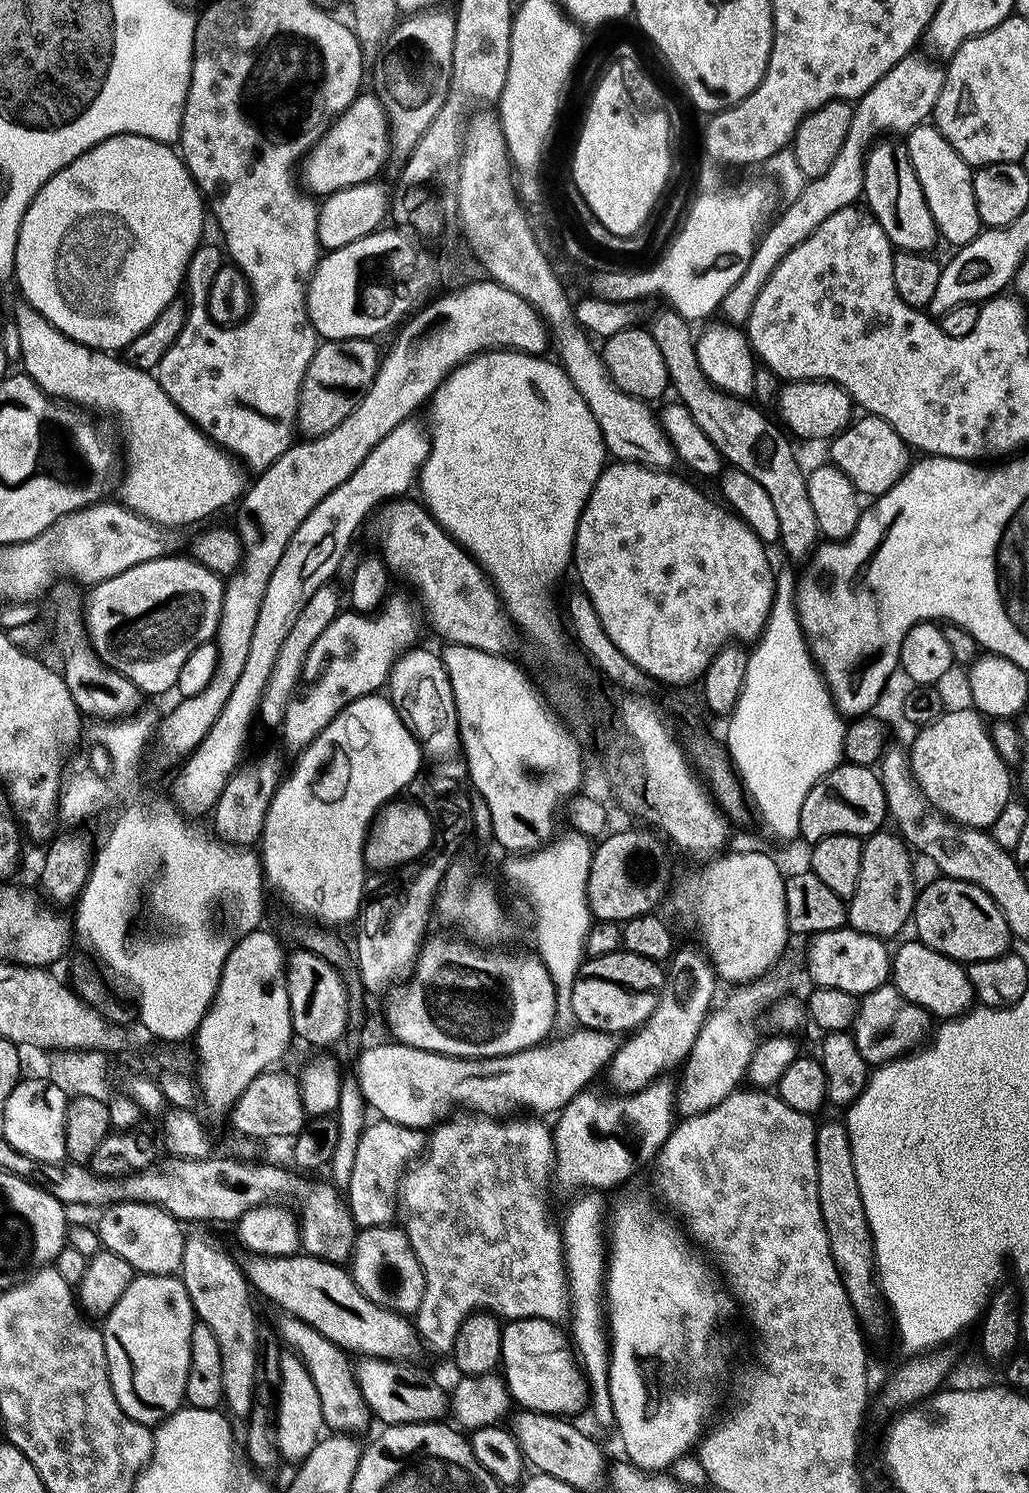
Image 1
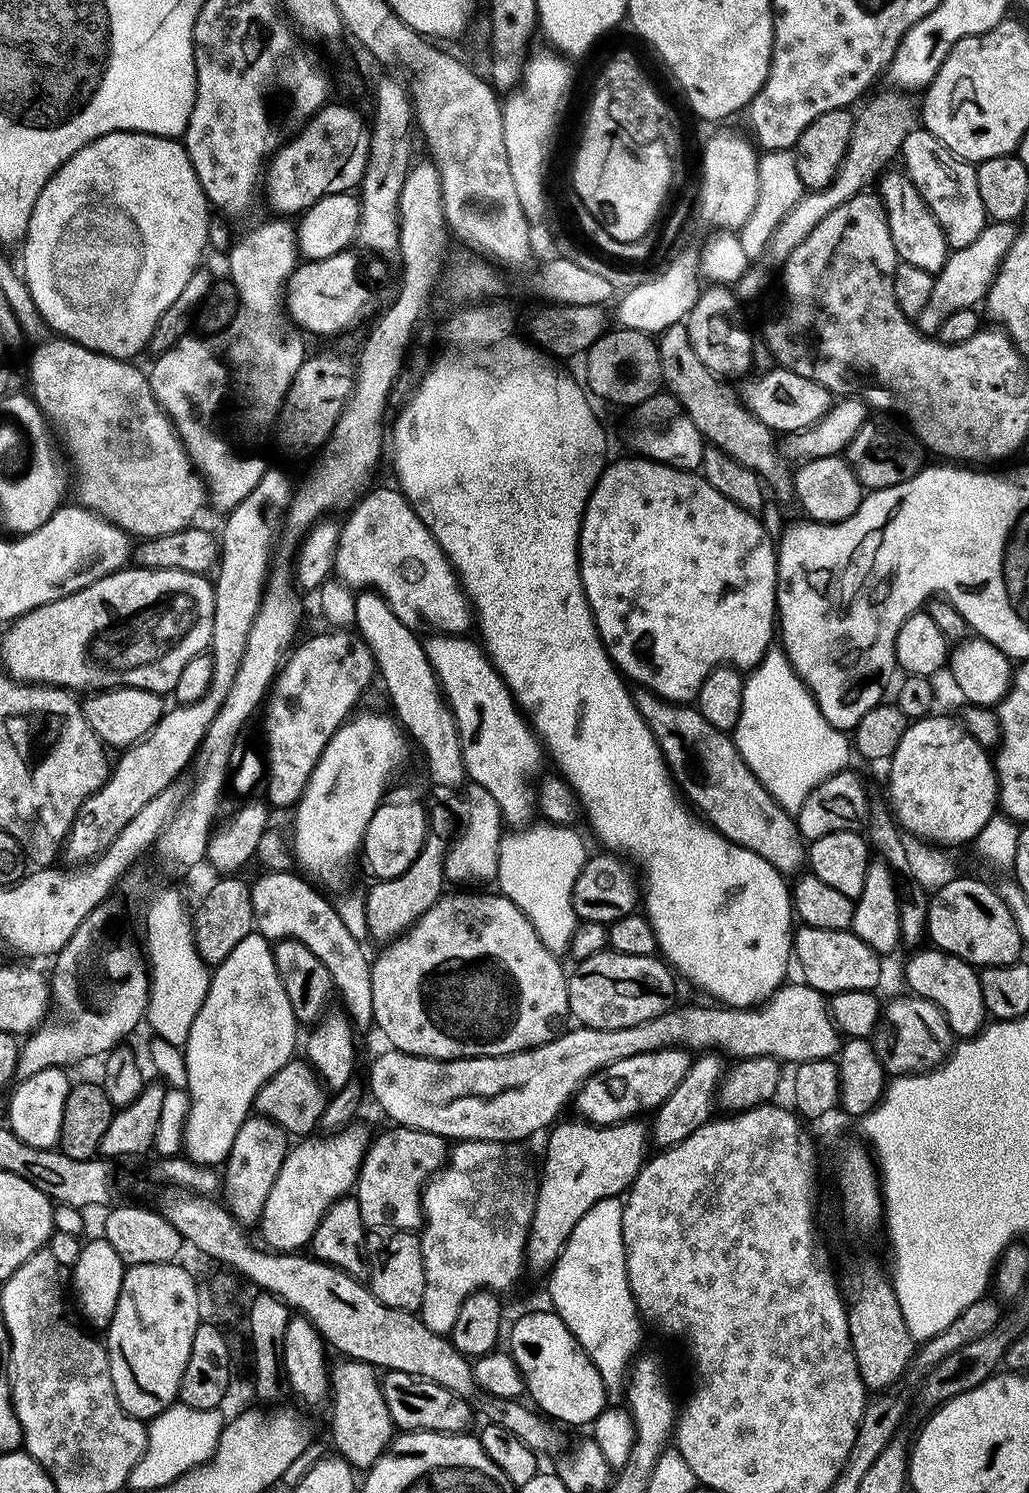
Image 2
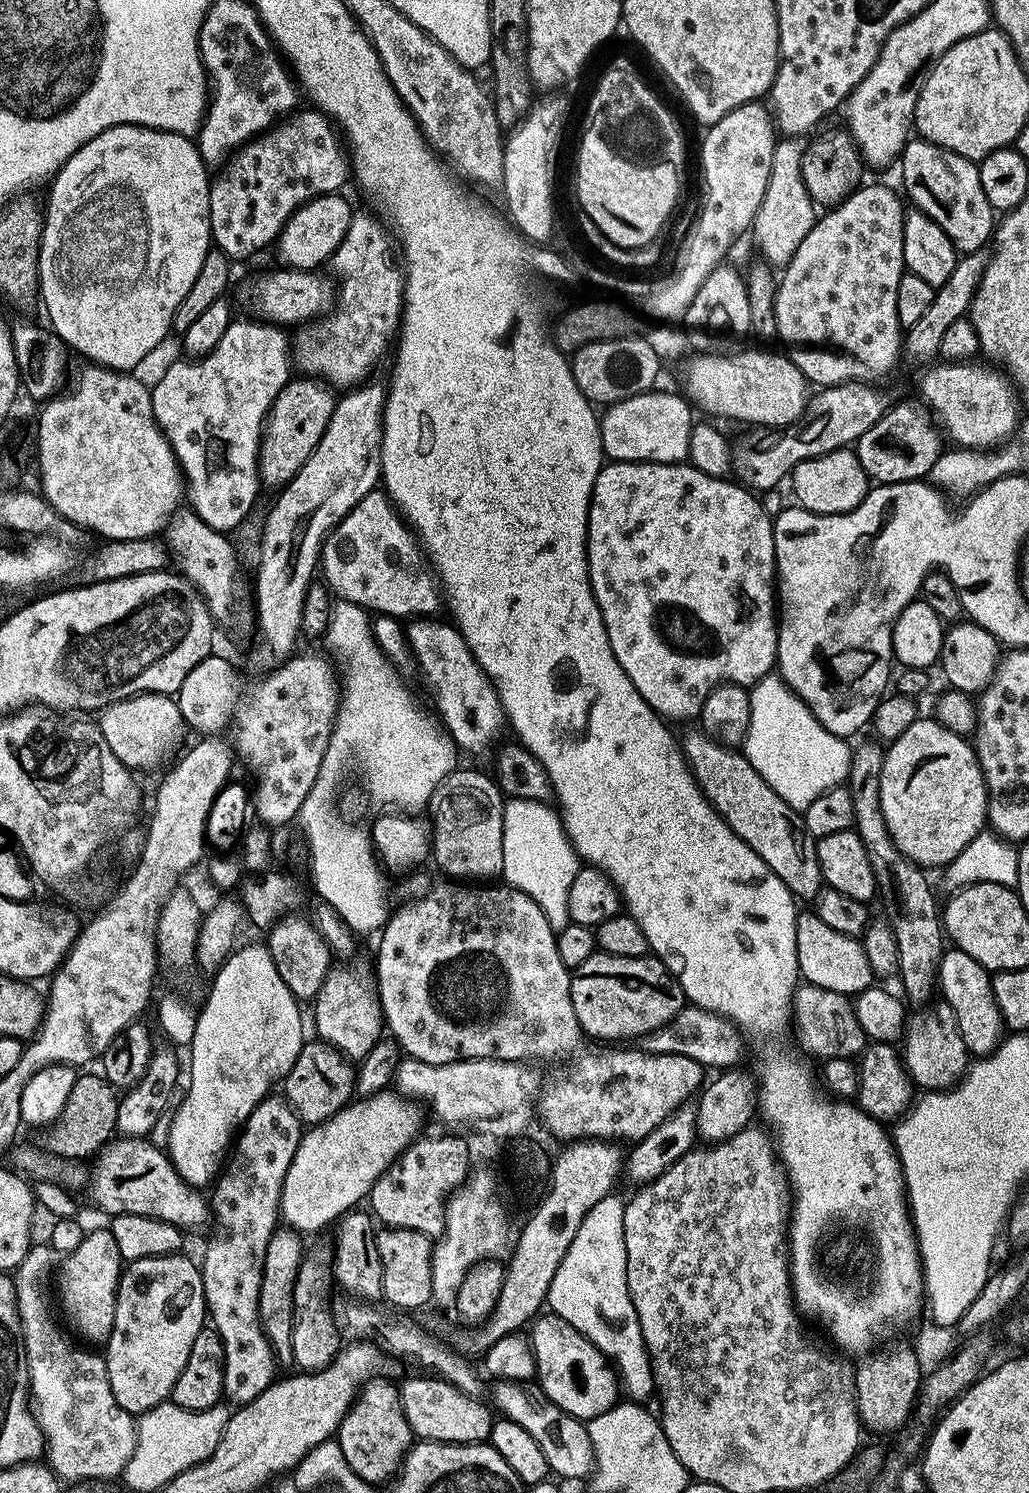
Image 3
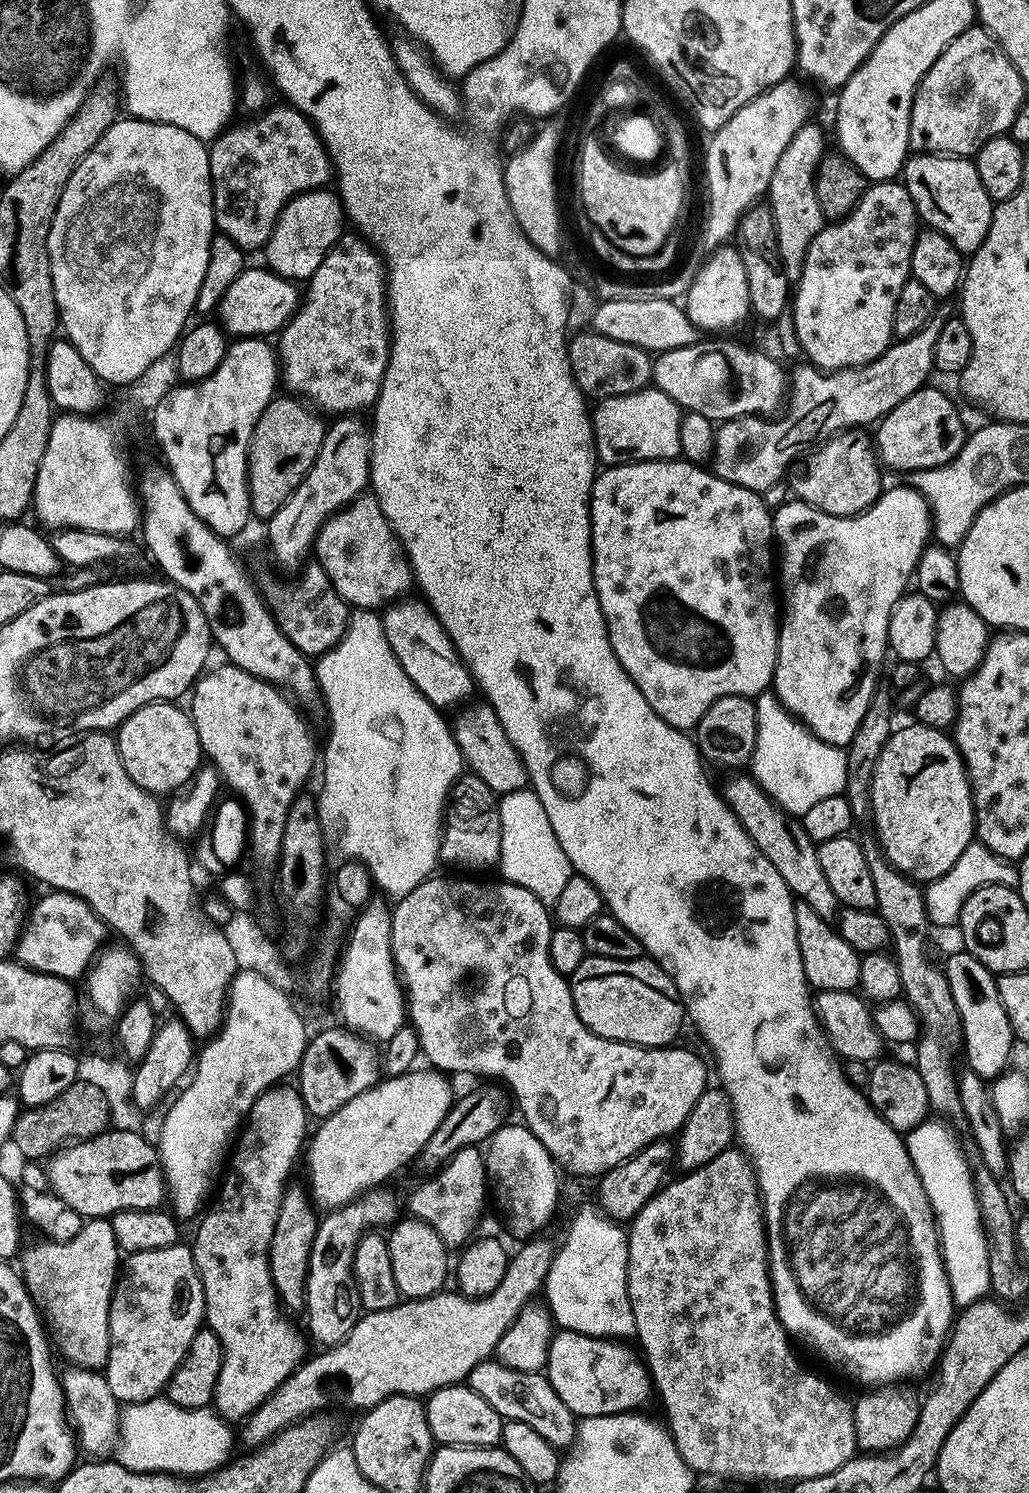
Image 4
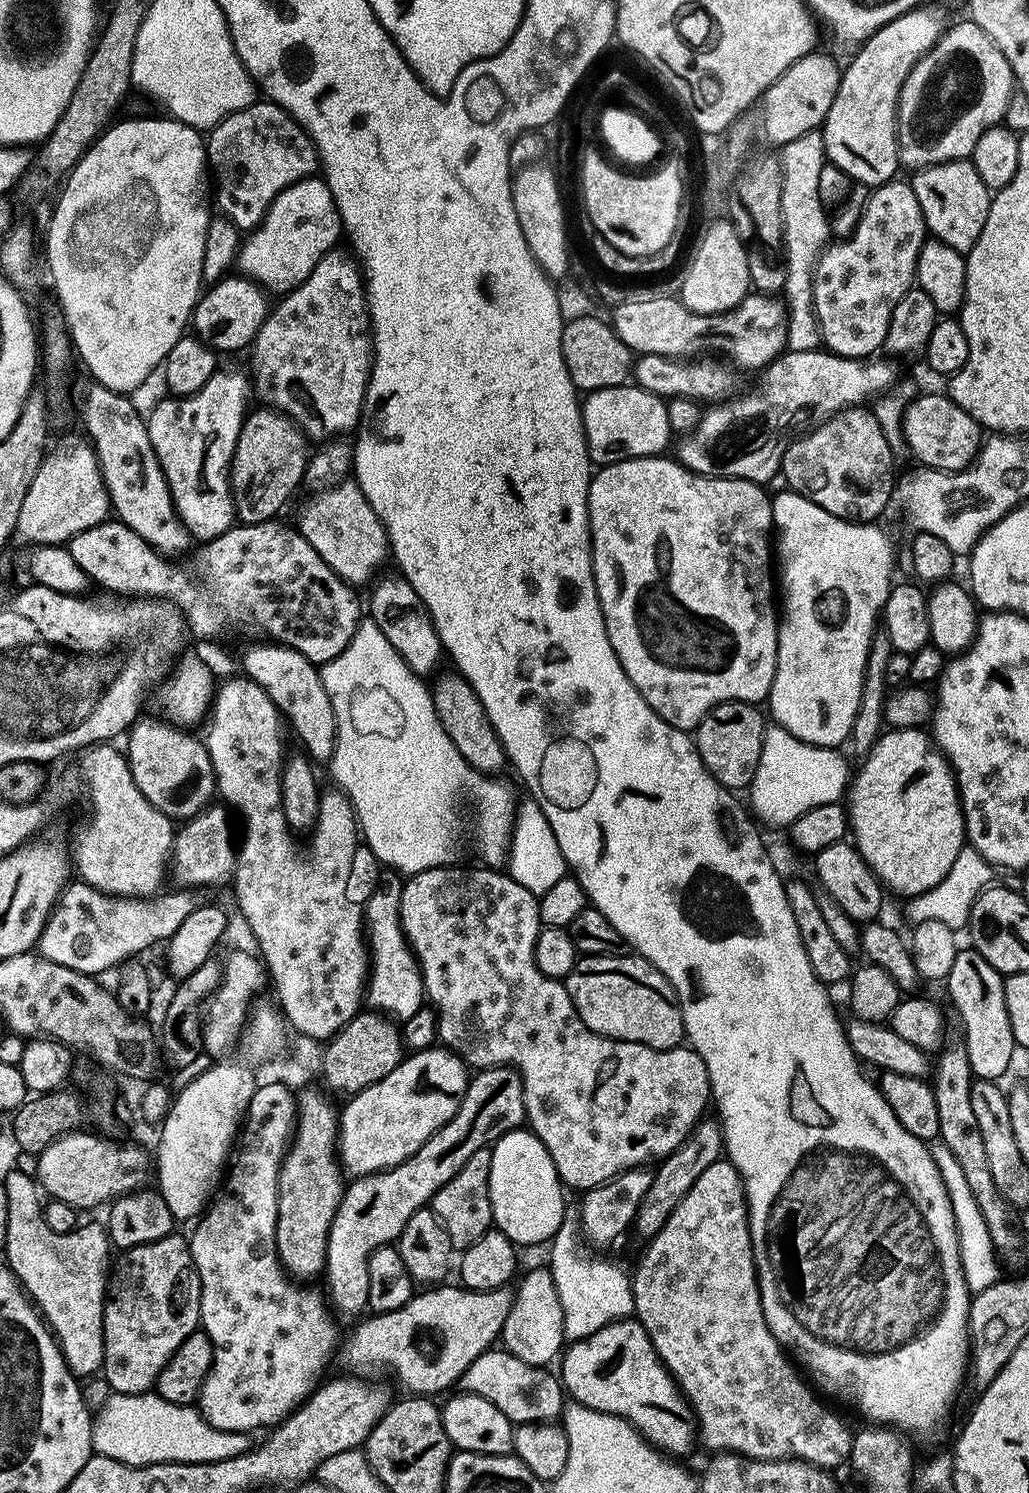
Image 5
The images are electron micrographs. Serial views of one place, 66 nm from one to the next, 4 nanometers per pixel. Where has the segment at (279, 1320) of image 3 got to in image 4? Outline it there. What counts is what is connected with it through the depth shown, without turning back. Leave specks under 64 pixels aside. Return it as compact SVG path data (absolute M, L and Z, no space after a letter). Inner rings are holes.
M285 1187L280 1200L280 1209L276 1215L276 1229L270 1242L268 1261L270 1274L276 1287L276 1299L285 1309L305 1307L305 1288L307 1286L308 1259L311 1246L314 1245L318 1223L318 1212L310 1199L309 1193L300 1188Z

